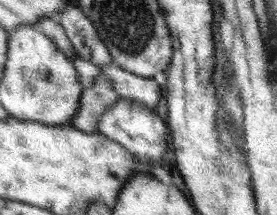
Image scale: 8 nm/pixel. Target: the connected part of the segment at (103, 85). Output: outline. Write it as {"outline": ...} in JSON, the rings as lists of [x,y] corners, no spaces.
{"outline":[[[98,75],[93,82],[93,86],[81,92],[77,114],[71,118],[68,125],[85,133],[97,131],[99,116],[107,108],[113,106],[119,98],[121,98],[121,95],[113,89],[111,79],[105,77],[105,75]]]}

